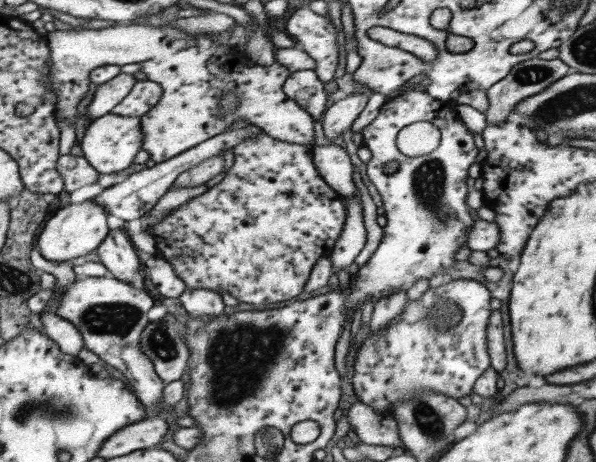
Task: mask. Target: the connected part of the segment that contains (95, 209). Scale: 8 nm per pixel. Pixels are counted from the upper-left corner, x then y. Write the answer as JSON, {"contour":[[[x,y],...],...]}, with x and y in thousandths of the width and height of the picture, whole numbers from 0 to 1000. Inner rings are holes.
{"contour":[[[148,431],[133,442],[109,444],[97,452],[77,481],[65,511],[62,511],[62,537],[65,550],[86,567],[109,567],[111,563],[133,563],[178,513],[183,494],[176,483],[180,463],[171,446]]]}

